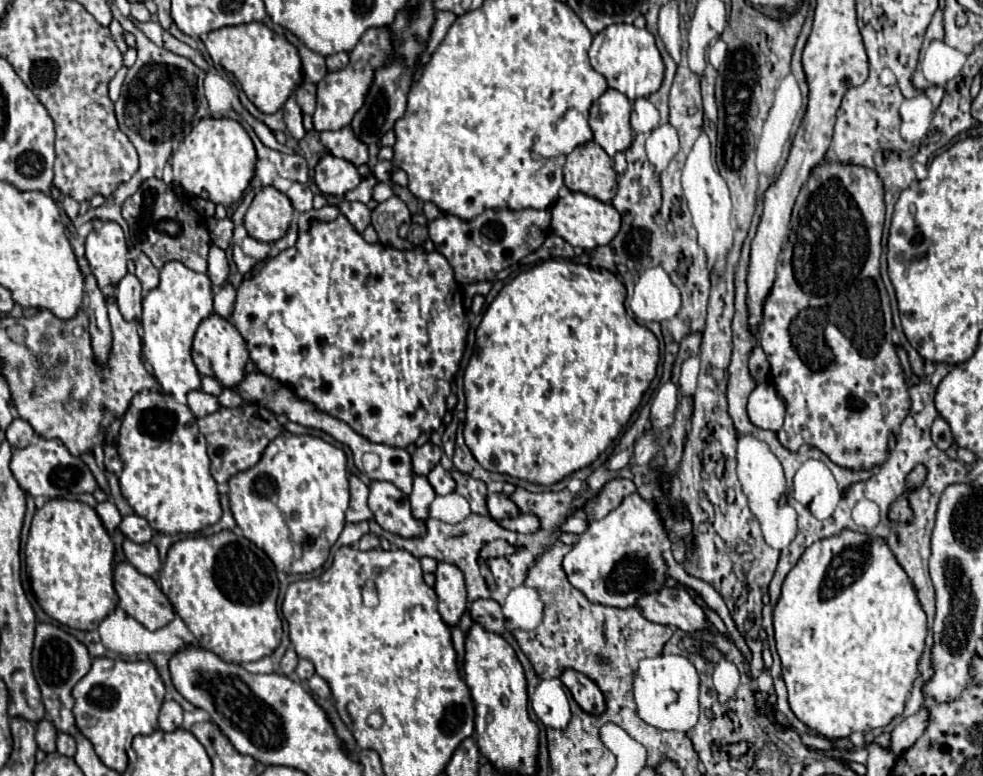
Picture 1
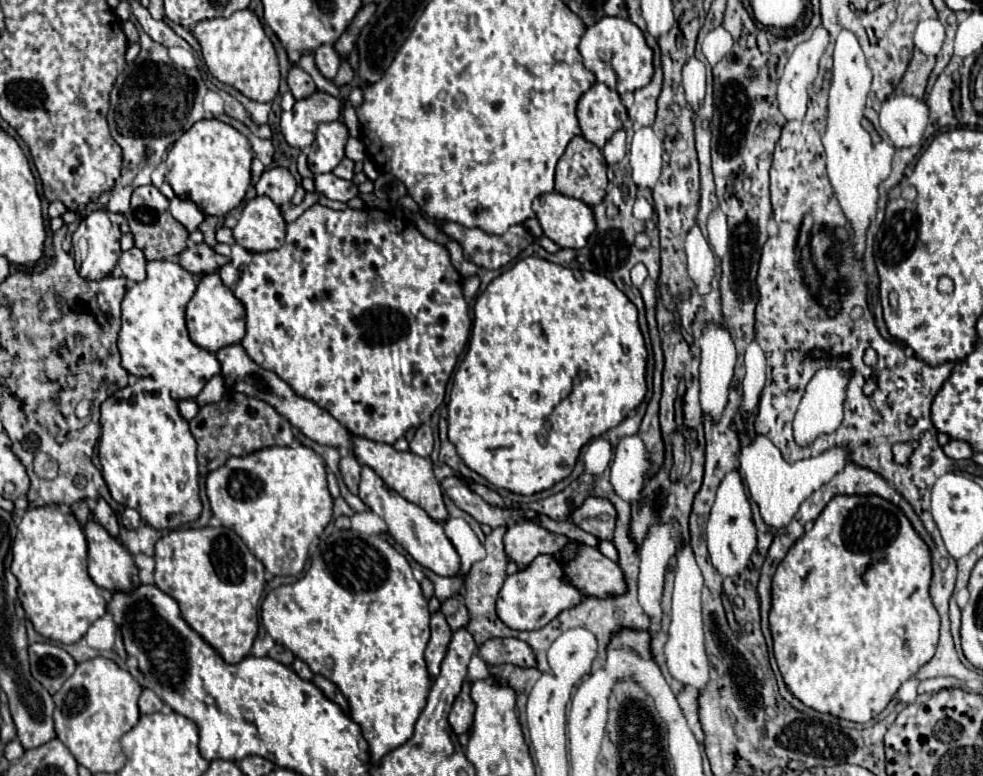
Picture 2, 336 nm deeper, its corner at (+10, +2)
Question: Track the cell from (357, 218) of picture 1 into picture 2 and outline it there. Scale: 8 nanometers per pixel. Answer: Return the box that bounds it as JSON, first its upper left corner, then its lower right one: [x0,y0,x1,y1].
[315,173,357,203]

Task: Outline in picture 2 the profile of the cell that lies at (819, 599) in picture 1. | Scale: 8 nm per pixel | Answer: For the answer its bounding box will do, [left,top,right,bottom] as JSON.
[769,495,939,723]

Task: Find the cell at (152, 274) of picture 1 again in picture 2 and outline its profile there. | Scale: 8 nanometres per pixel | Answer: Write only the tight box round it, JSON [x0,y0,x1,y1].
[119,247,147,281]

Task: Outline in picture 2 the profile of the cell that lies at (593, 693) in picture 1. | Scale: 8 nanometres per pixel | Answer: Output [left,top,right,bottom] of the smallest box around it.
[479,639,537,669]

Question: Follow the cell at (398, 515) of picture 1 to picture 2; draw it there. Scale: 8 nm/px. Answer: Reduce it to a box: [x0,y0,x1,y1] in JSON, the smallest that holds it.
[359,467,461,577]

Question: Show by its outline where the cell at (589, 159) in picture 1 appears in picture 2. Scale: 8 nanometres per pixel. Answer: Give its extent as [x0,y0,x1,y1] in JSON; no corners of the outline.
[555,137,607,207]

